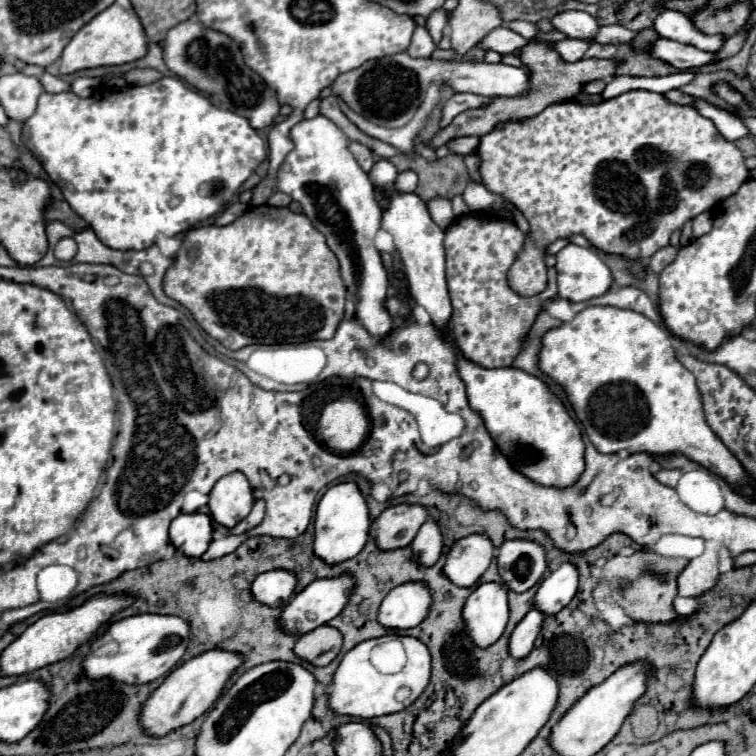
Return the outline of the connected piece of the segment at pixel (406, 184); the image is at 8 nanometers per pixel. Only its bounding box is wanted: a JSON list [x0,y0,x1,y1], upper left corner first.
[394,170,418,194]

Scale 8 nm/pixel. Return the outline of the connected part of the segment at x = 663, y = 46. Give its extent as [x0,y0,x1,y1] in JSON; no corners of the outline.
[648,38,716,70]

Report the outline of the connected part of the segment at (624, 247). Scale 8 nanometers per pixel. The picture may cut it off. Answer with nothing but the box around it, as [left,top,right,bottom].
[476,90,748,296]

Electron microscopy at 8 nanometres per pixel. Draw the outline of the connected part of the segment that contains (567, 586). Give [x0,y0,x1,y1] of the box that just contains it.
[532,564,578,616]

